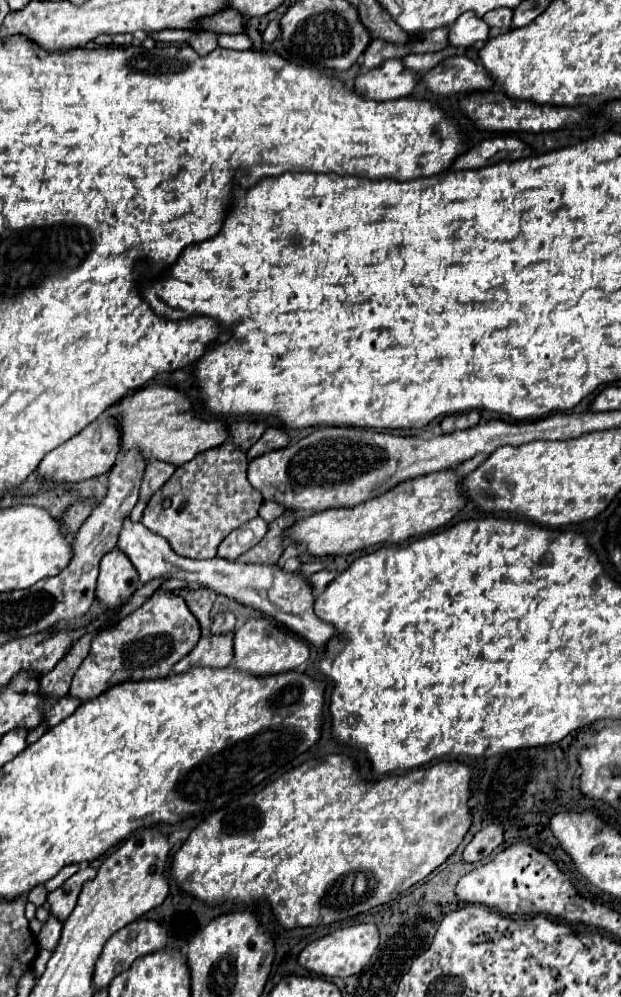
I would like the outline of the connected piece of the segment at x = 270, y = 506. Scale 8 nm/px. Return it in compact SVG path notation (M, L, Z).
M263 501L261 509L259 509L259 517L261 517L261 519L265 519L267 523L269 523L269 521L273 521L275 517L279 517L281 513L283 513L283 507L275 505L273 501Z

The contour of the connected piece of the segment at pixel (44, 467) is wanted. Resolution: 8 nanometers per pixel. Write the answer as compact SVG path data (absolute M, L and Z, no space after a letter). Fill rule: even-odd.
M101 415L93 423L89 423L81 433L77 433L75 437L71 437L69 441L65 441L63 445L53 449L51 453L47 453L43 457L43 461L39 463L39 467L35 469L35 477L39 477L41 481L51 479L57 483L65 483L65 481L75 483L75 481L91 479L91 477L105 473L107 469L111 469L117 459L117 453L119 453L117 423L111 415Z

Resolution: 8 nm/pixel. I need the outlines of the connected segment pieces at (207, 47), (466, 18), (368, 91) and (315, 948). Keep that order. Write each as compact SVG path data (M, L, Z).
M203 31L199 37L189 41L189 45L193 47L198 55L207 55L207 53L211 53L217 47L217 39L215 39L215 33Z
M463 13L449 29L451 47L473 47L475 43L487 41L487 37L489 37L489 27L485 25L485 21L475 17L475 13Z
M387 59L383 65L359 75L353 89L363 99L391 101L407 97L417 81L419 75L405 69L401 59Z
M359 923L351 927L337 929L335 933L329 933L313 943L309 943L297 957L297 963L317 975L323 977L349 977L359 973L365 963L371 959L371 955L377 951L379 945L379 931L375 923Z

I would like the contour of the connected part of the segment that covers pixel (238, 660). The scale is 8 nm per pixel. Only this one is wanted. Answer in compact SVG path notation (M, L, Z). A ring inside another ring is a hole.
M249 619L245 625L241 625L235 631L233 637L233 667L241 673L249 673L253 677L267 677L267 675L279 675L297 669L301 663L309 659L307 645L291 637L293 633L273 625L271 619Z

